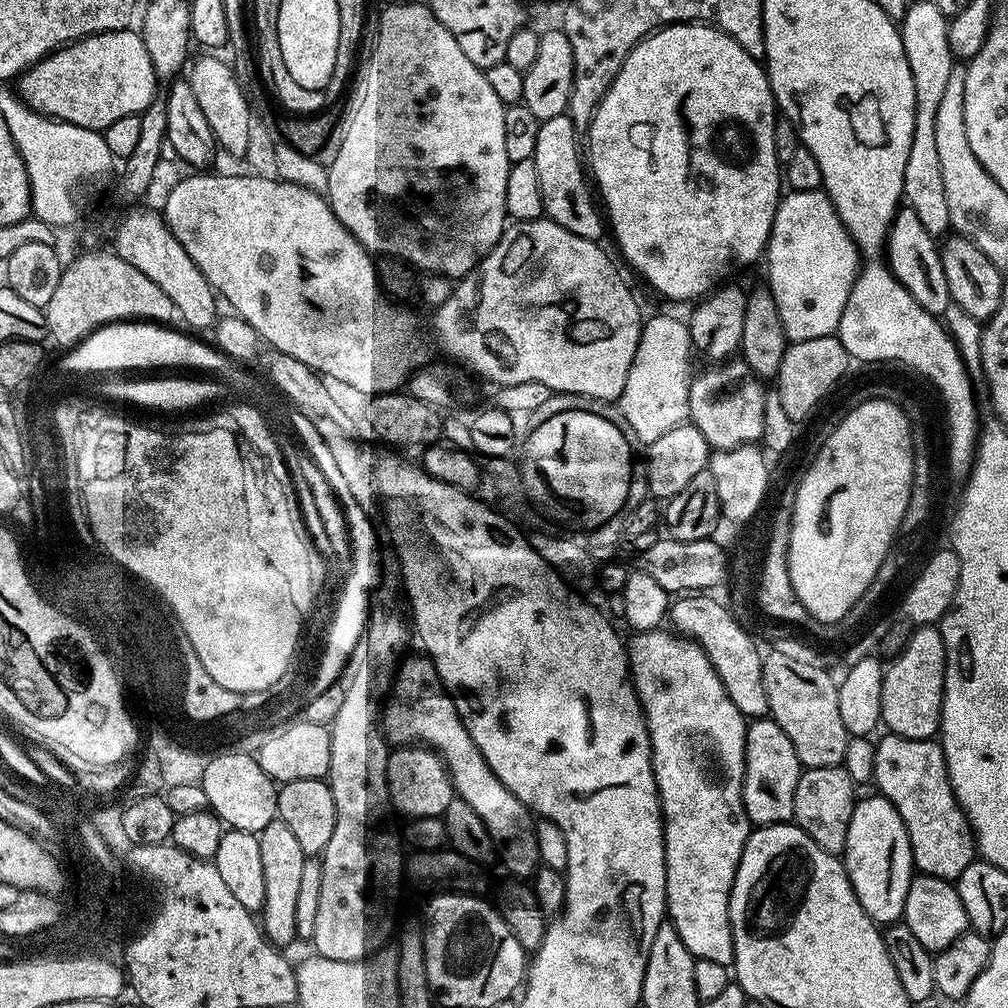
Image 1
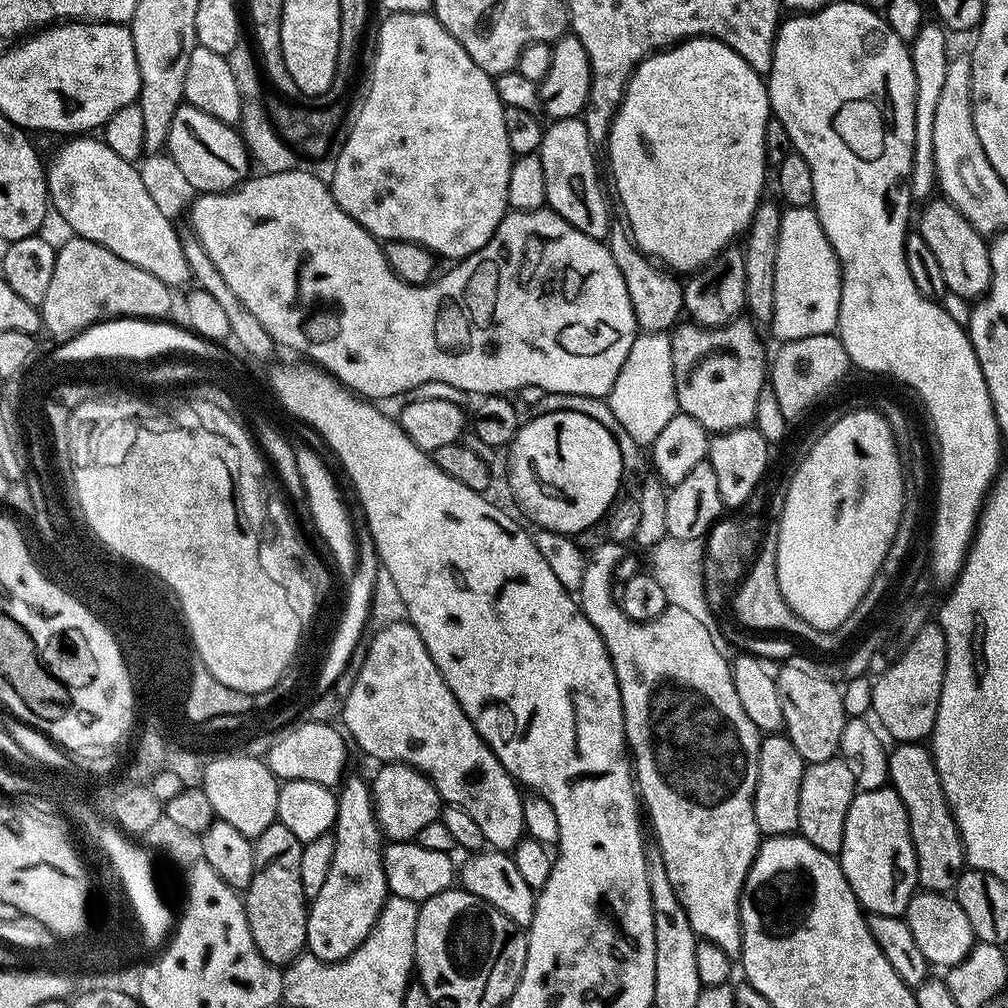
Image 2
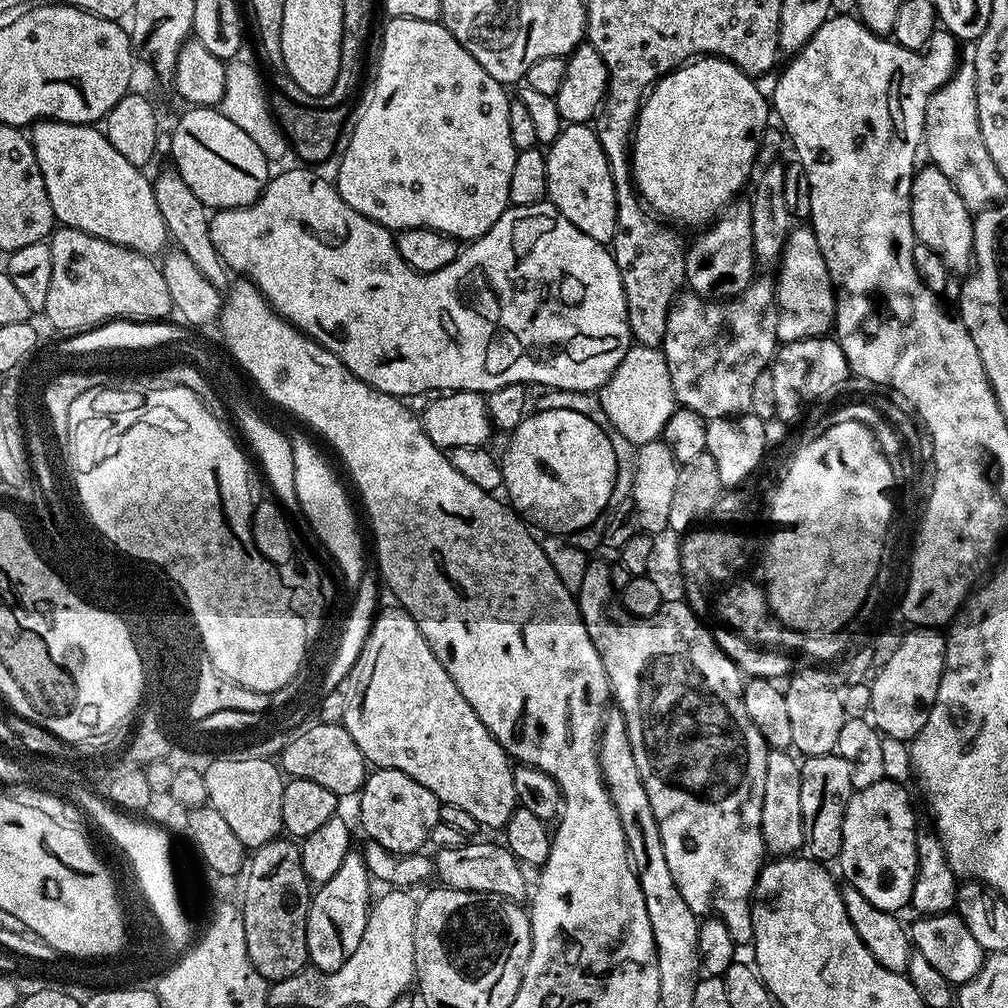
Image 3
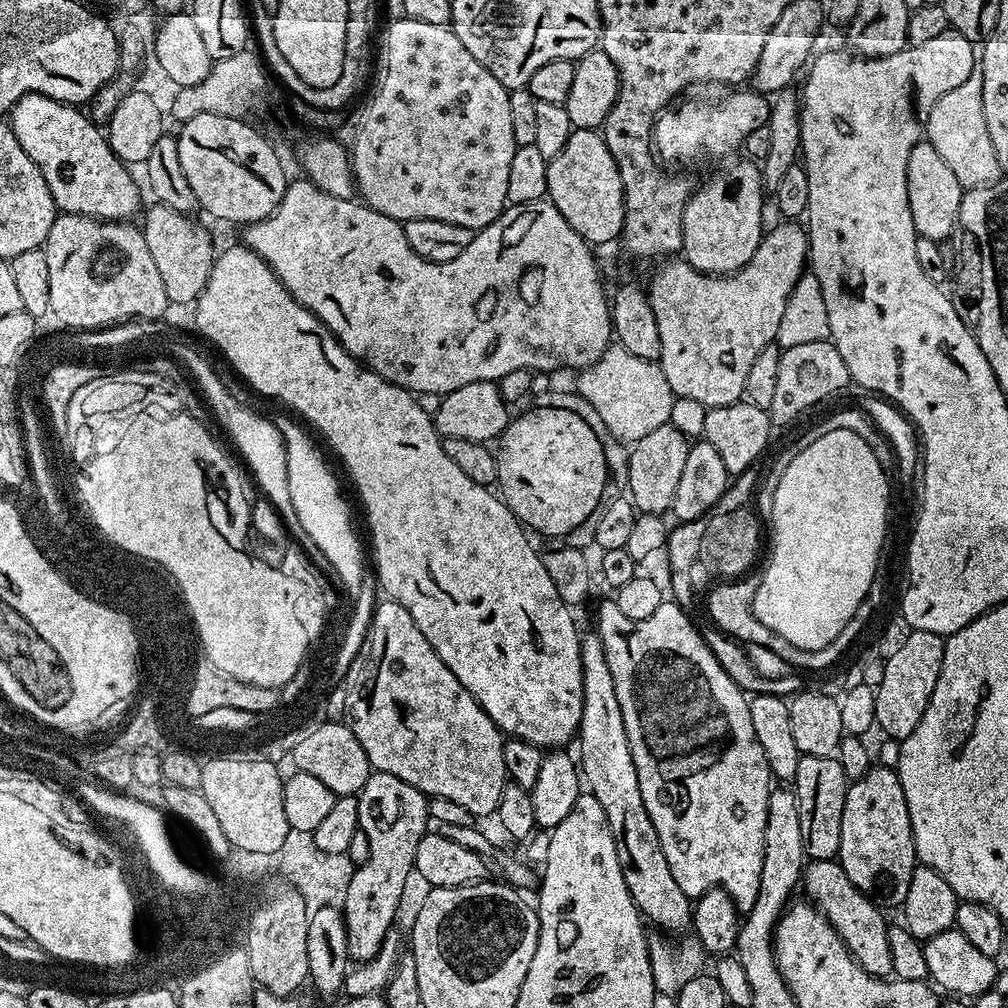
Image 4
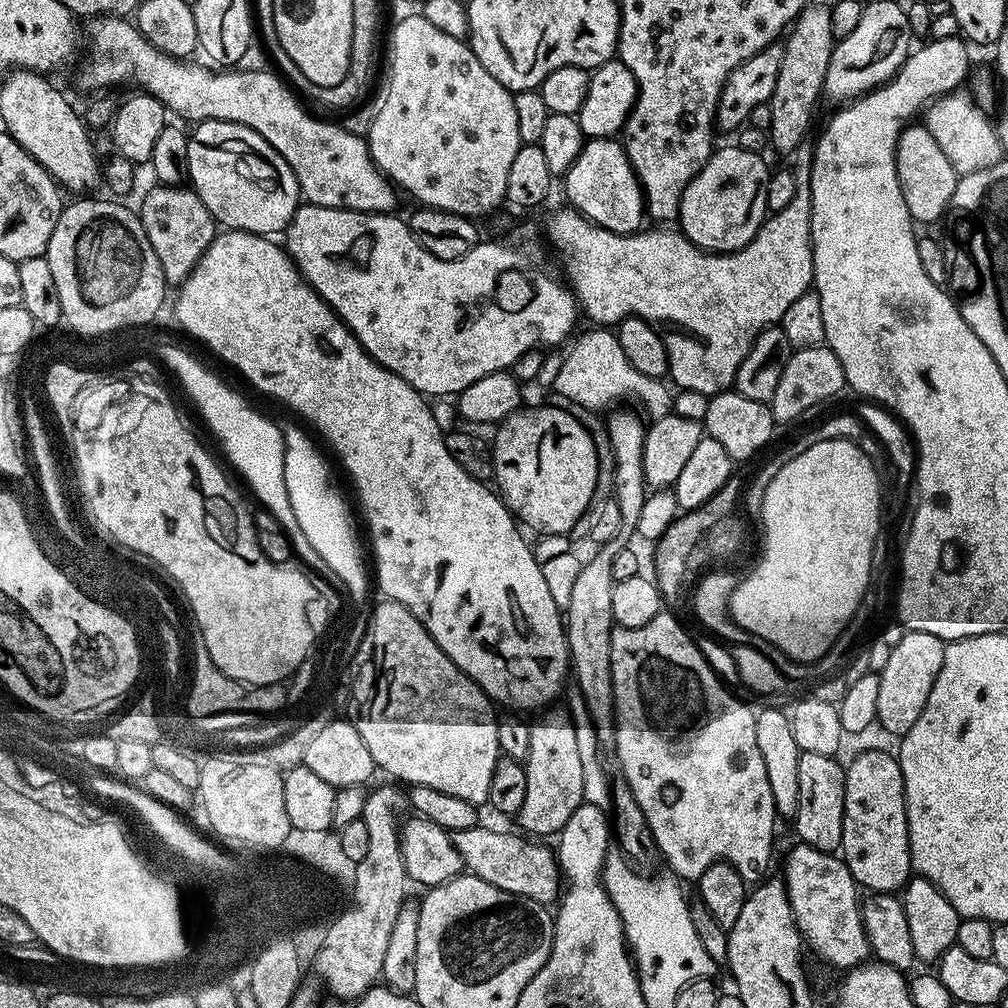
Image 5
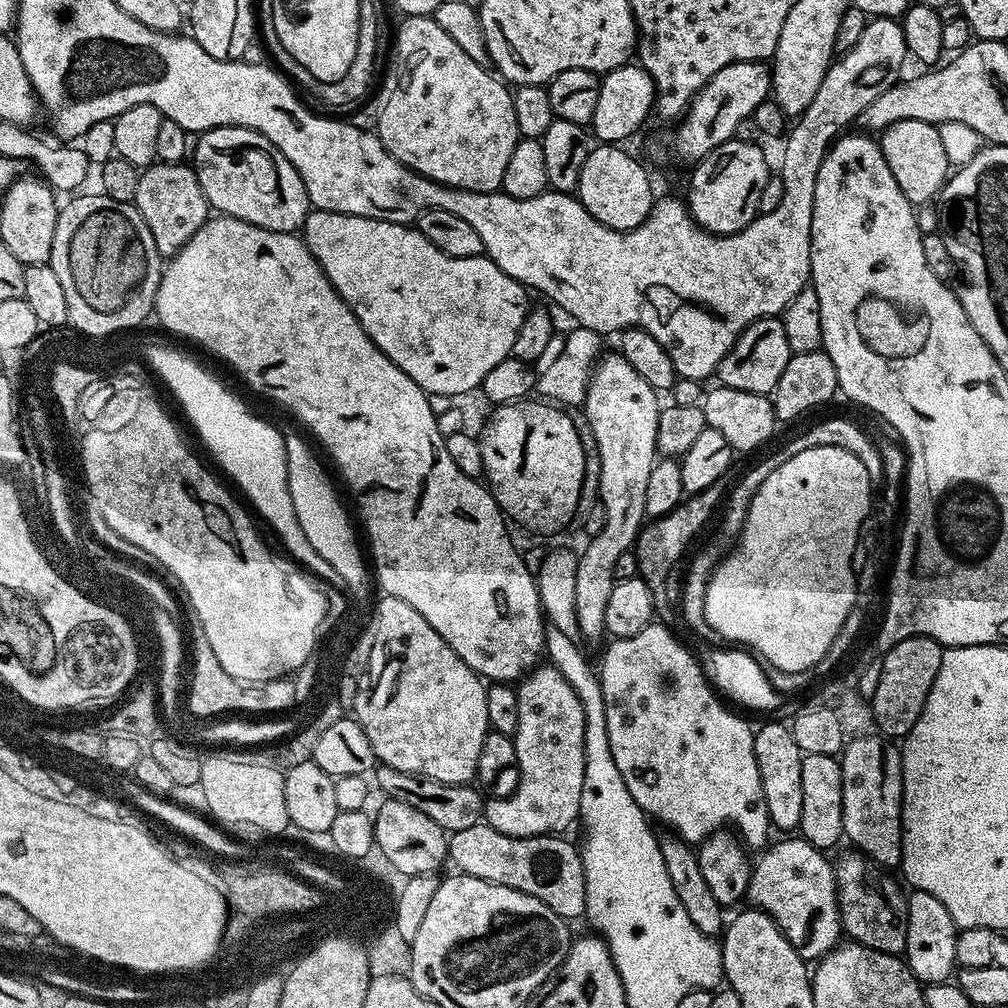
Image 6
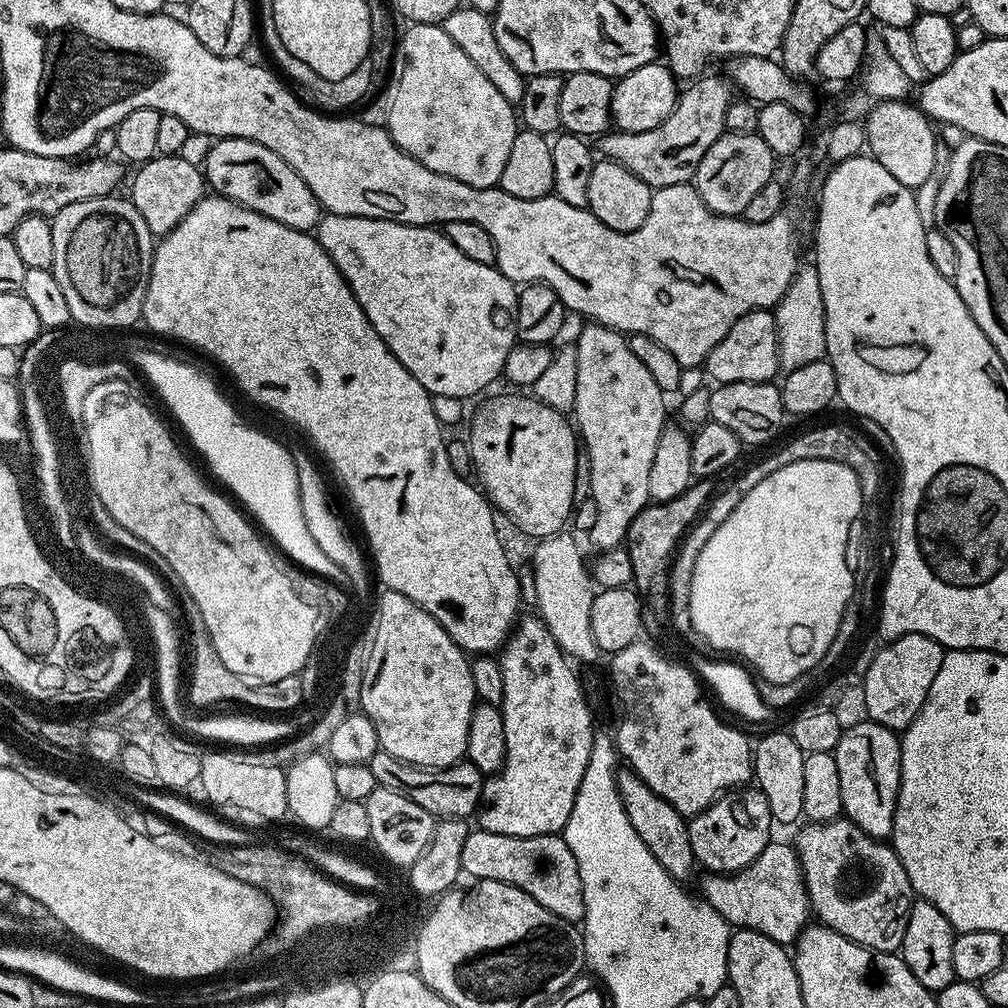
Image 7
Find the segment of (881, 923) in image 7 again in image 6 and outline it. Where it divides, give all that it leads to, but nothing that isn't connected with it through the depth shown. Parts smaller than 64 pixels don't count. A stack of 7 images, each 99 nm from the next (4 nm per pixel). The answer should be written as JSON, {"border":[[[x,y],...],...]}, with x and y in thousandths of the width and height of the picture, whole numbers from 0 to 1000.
{"border":[[[841,843],[833,853],[830,852],[827,860],[836,926],[850,937],[872,944],[882,944],[884,948],[893,948],[899,938],[901,918],[901,889],[893,882],[894,874],[889,874],[885,870],[888,868],[862,853],[856,845],[847,843]]]}

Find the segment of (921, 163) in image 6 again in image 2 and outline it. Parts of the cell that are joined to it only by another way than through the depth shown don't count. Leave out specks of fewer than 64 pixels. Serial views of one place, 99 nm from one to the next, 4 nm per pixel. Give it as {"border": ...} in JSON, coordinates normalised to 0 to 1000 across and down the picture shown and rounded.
{"border":[[[926,196],[914,206],[917,207],[913,210],[911,233],[919,236],[919,244],[923,244],[928,258],[931,259],[938,287],[961,300],[971,298],[980,291],[984,279],[981,239],[970,228],[966,228],[966,224],[962,224],[962,220],[958,220],[955,212],[940,198]]]}

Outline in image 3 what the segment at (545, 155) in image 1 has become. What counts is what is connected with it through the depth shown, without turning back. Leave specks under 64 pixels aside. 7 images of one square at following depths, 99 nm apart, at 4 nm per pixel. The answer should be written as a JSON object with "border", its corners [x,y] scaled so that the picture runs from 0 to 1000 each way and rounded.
{"border":[[[583,123],[563,124],[555,137],[543,144],[542,154],[543,197],[577,232],[585,232],[594,242],[606,243],[611,231],[609,181],[590,130]]]}

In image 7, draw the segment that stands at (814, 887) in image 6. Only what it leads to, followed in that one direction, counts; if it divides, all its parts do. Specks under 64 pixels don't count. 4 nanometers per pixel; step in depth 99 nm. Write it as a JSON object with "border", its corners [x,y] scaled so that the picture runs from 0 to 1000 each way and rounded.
{"border":[[[764,835],[744,859],[737,861],[735,865],[715,868],[713,871],[702,871],[698,877],[698,885],[702,888],[701,896],[707,905],[714,906],[717,913],[723,918],[734,923],[744,925],[755,925],[764,930],[769,937],[779,938],[789,938],[794,932],[795,925],[798,924],[804,913],[804,900],[802,883],[798,875],[798,864],[795,861],[794,850],[785,836]]]}

